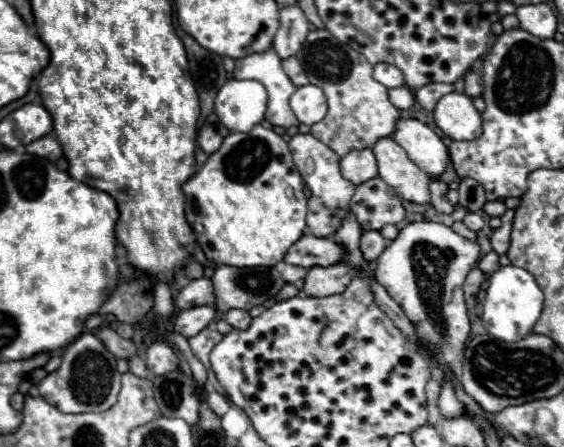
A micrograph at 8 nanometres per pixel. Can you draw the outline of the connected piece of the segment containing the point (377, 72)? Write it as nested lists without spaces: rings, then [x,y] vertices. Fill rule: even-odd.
[[[376,64],[374,66],[374,78],[384,84],[386,88],[398,88],[398,86],[404,86],[404,78],[402,78],[402,72],[392,66],[392,64]]]

